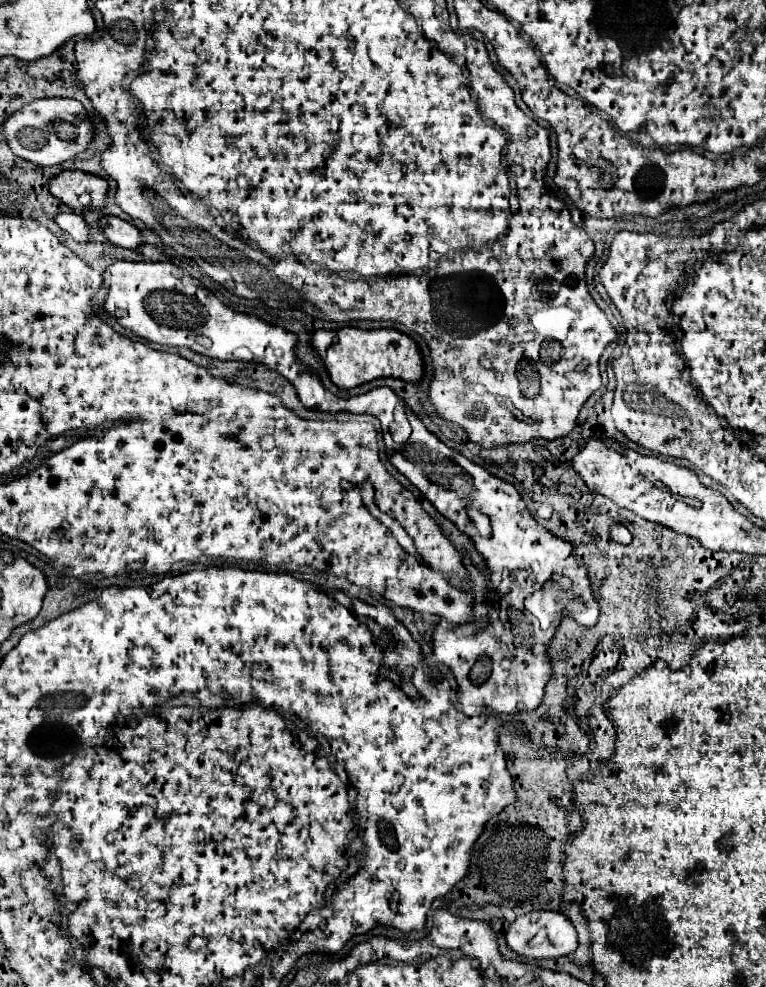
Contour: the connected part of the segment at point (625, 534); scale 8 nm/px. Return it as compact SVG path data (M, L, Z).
M613 524L611 526L611 538L619 544L631 544L631 532L623 524Z

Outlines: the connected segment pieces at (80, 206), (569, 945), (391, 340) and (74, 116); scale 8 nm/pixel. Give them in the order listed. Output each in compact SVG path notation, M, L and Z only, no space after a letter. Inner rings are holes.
M63 170L49 180L49 192L67 204L75 212L87 210L87 196L89 208L101 212L107 198L107 182L99 176L81 172L81 170Z
M529 912L519 916L505 934L507 946L525 958L561 958L577 948L577 932L567 916L559 912Z
M347 326L341 330L315 330L311 336L311 348L323 360L331 382L343 390L371 382L375 378L417 382L423 376L423 356L417 344L409 336L391 328L361 330Z
M39 98L7 116L3 122L3 132L15 156L37 166L53 166L85 152L93 140L95 128L87 120L81 102L69 98Z

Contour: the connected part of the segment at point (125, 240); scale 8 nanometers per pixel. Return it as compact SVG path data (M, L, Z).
M101 216L99 218L99 228L103 230L105 238L115 244L115 246L121 246L121 248L137 248L139 244L143 244L143 238L139 234L139 230L117 218L117 216Z

